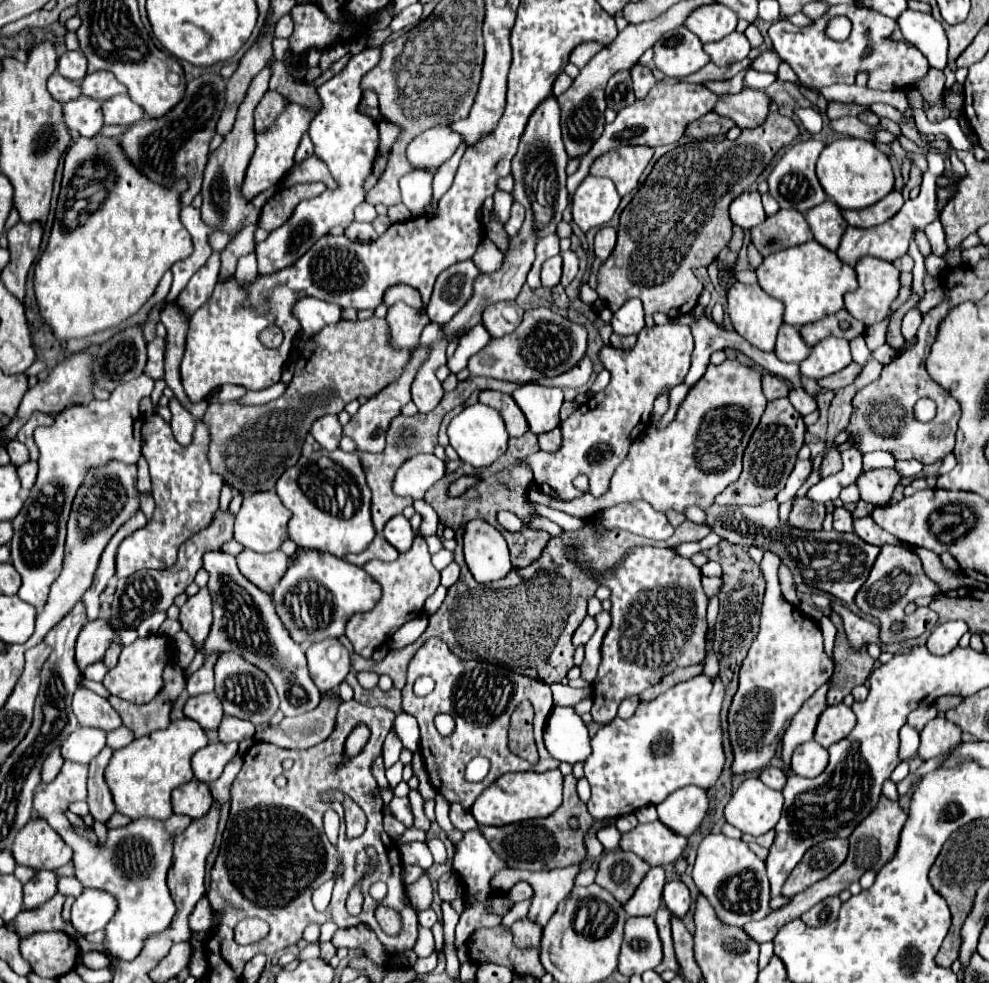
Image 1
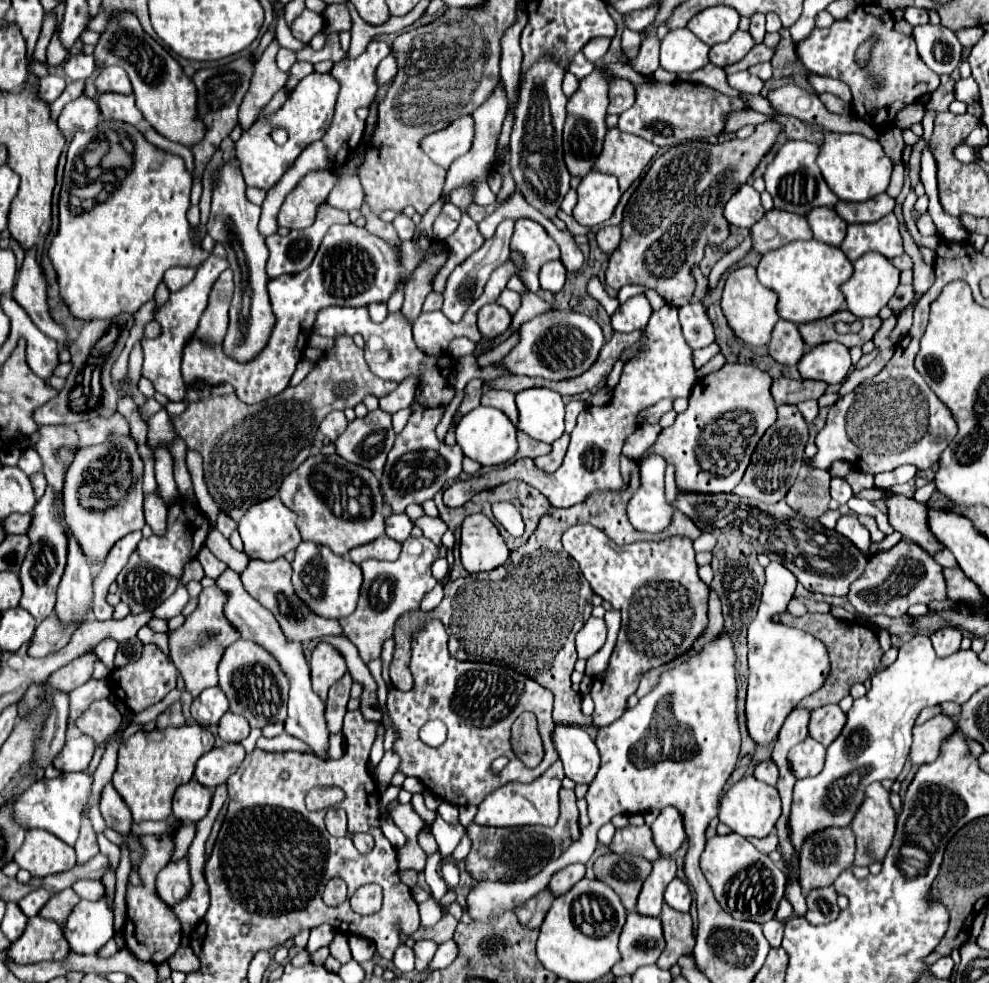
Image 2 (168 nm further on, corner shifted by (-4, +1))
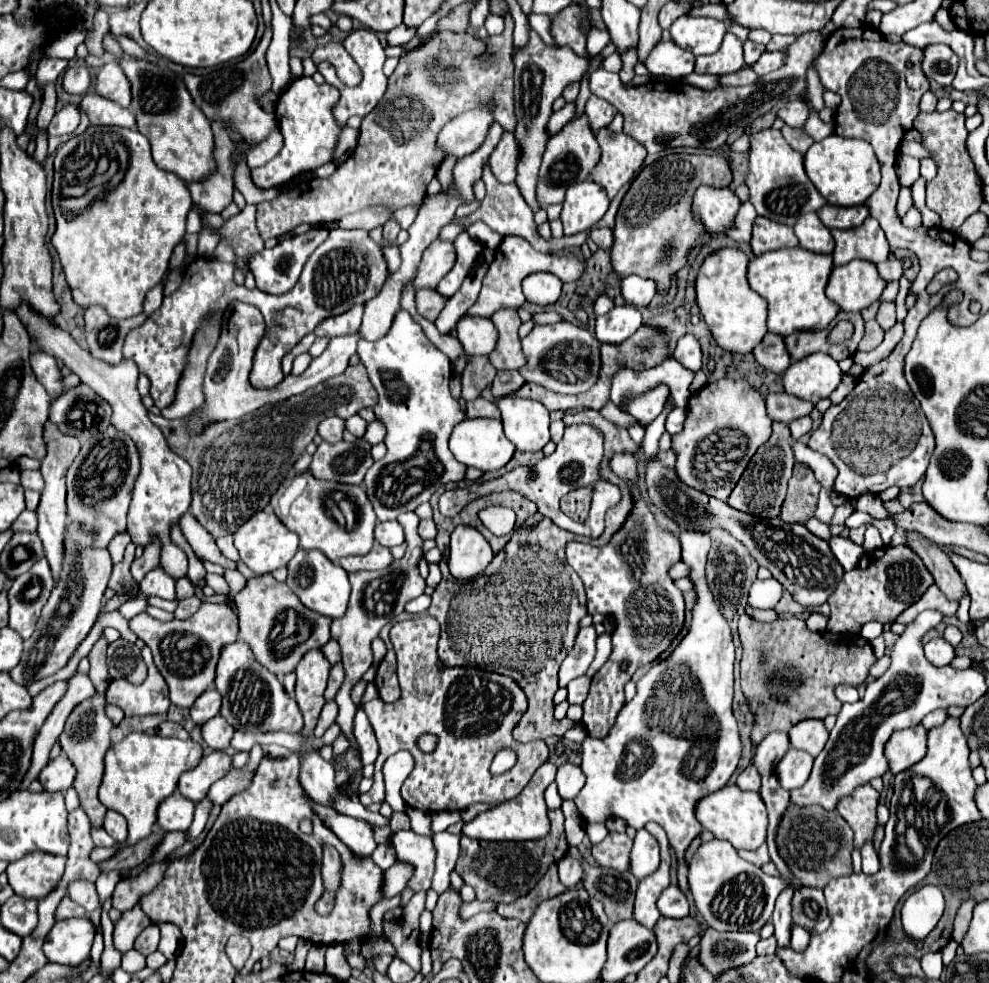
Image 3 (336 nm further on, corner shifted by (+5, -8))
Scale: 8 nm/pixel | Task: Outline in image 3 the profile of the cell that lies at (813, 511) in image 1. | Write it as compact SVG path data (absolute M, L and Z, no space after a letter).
M796 463L788 481L788 495L782 505L780 517L790 525L804 525L816 511L820 483L808 465Z

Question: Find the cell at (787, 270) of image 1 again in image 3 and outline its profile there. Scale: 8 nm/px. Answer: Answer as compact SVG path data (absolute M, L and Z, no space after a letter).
M802 247L768 251L754 257L748 265L750 287L768 301L768 331L788 337L796 331L826 329L840 313L834 301L824 295L832 271L832 255L816 255Z

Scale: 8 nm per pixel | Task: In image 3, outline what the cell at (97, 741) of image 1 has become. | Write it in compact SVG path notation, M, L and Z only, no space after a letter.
M64 753L52 761L48 761L48 765L40 771L38 781L42 783L44 791L54 793L54 791L62 791L66 793L66 789L72 785L76 775L74 765L68 761L68 757L64 757Z

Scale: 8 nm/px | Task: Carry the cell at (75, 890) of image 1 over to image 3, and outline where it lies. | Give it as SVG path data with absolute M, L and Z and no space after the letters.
M76 879L72 885L68 885L68 895L70 895L70 899L76 901L78 905L84 905L84 909L86 909L88 913L100 909L100 901L98 901L96 887L94 887L94 883L90 883L90 881Z

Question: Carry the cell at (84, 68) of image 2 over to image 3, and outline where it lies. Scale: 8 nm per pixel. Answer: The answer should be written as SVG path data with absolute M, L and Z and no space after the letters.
M70 67L66 69L64 73L64 79L62 79L62 87L66 93L72 93L72 95L84 95L88 93L90 89L90 71L88 67Z

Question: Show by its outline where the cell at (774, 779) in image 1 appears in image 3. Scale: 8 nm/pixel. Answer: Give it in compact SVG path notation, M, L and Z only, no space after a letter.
M748 765L736 779L736 785L742 791L758 791L760 789L760 773L754 765Z

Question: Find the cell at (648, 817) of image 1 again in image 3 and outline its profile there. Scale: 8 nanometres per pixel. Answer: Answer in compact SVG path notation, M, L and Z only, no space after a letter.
M648 823L646 830L650 831L660 843L662 863L656 873L652 873L640 881L638 891L636 891L636 903L634 903L634 919L640 925L652 929L656 925L656 921L660 919L660 911L656 907L656 901L658 901L660 893L670 885L670 875L668 875L668 871L670 871L670 845L668 845L664 829L658 823Z

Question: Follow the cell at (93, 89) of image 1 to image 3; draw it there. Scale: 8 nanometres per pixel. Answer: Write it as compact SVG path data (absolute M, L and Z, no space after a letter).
M108 61L94 83L96 93L100 93L102 97L118 103L120 107L128 107L132 101L132 93L130 93L130 81L124 75L124 71L120 69L120 65L116 61Z

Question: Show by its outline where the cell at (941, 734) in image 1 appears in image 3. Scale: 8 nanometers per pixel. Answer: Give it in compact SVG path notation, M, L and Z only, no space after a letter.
M922 725L908 727L892 733L884 747L884 755L888 757L890 771L896 775L908 765L918 763L926 753L926 729Z

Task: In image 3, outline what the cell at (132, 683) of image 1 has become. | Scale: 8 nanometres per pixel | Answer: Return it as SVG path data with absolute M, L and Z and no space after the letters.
M148 645L142 647L142 657L148 665L146 681L142 685L132 685L128 681L112 681L106 693L108 703L120 707L126 713L126 717L166 713L170 707L166 681L158 673Z

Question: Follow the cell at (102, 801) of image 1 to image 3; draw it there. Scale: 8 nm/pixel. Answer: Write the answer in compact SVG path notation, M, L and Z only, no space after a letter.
M108 811L106 813L106 819L104 819L104 829L110 837L114 837L118 843L124 843L126 837L128 837L128 831L126 831L126 821L120 813L116 811Z

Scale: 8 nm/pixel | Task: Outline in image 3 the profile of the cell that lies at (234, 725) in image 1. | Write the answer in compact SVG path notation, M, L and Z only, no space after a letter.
M216 715L214 719L202 725L202 737L210 749L218 749L218 751L228 749L232 735L234 735L232 725L228 725L228 721L224 721L224 717L220 715Z

